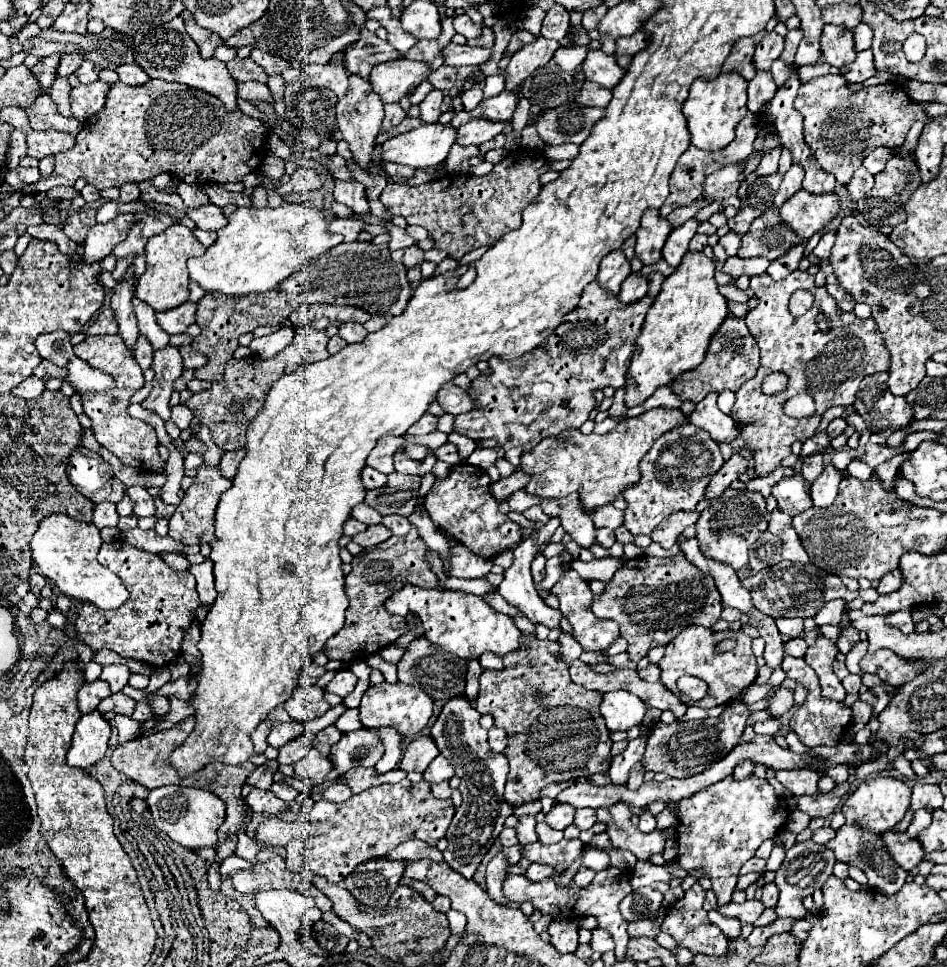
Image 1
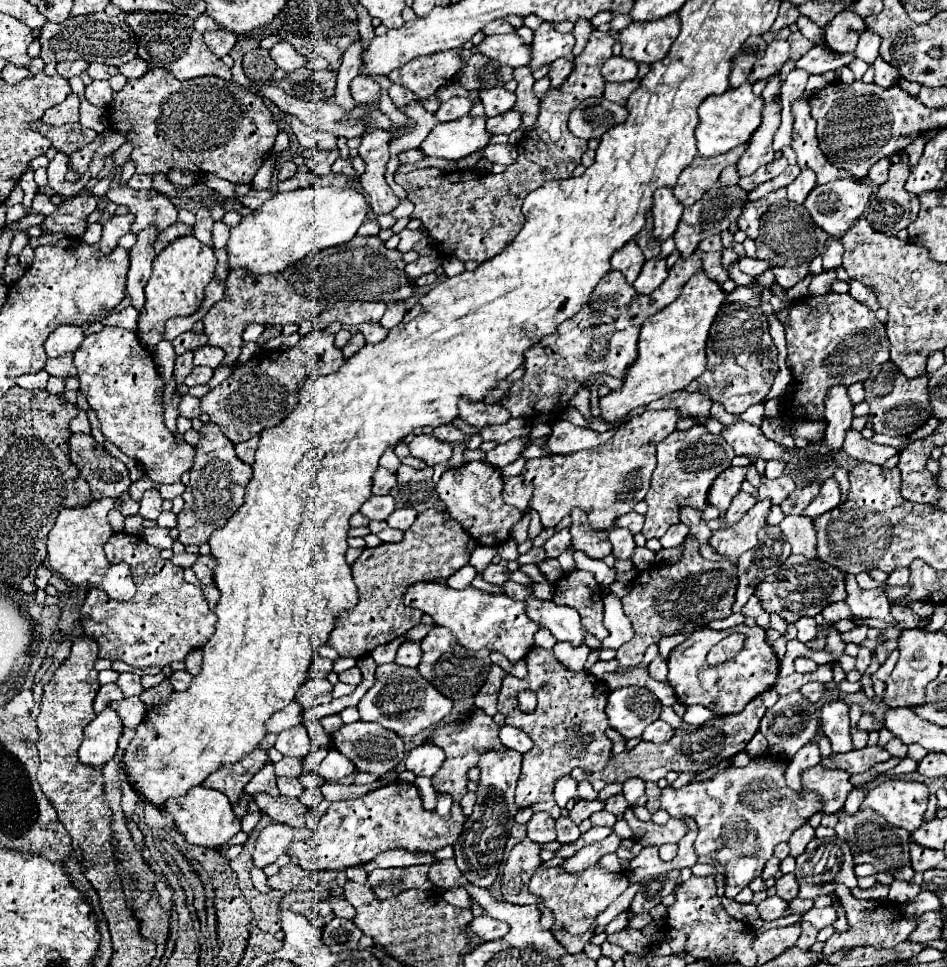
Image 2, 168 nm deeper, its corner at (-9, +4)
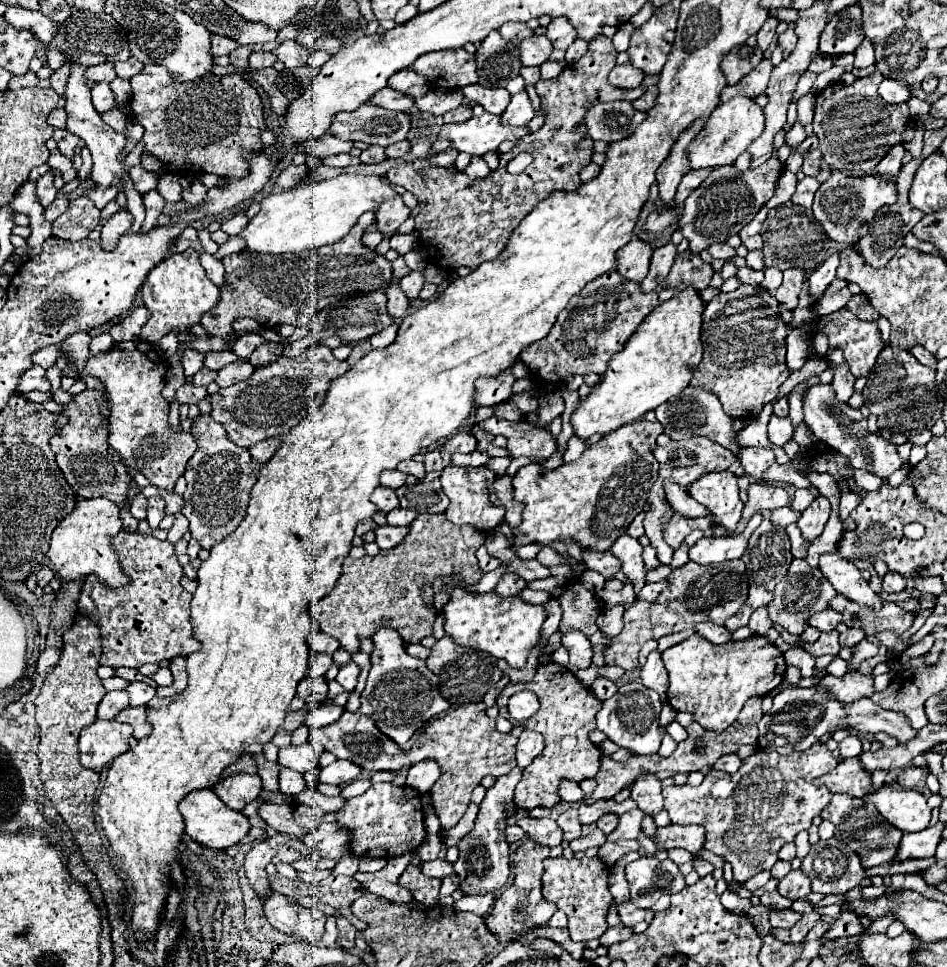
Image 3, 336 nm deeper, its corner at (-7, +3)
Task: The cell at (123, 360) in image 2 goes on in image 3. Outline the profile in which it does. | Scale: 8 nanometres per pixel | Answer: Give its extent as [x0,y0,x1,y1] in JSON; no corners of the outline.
[80,339,196,489]

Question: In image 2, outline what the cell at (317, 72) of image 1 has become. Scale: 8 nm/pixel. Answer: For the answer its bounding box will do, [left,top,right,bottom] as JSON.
[350,76,380,104]

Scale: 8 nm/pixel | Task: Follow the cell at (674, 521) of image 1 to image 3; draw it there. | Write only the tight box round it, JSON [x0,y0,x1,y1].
[664,513,710,549]

